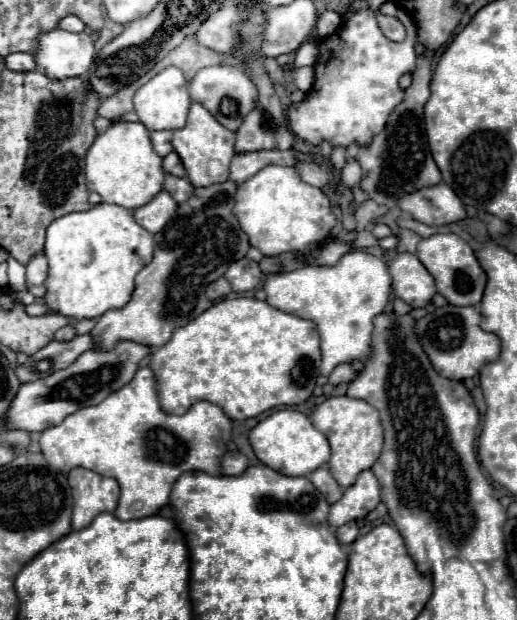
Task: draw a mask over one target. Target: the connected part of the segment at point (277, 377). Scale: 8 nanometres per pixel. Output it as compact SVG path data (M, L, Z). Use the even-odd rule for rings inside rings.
M237 297L215 303L205 313L195 317L189 325L177 329L177 333L173 333L169 343L153 351L149 367L153 369L159 403L165 413L181 415L193 403L209 401L221 407L231 421L241 421L257 417L273 407L305 403L313 395L315 381L319 377L321 367L319 343L321 343L319 333L313 321L275 309L265 301L257 301L251 297Z

